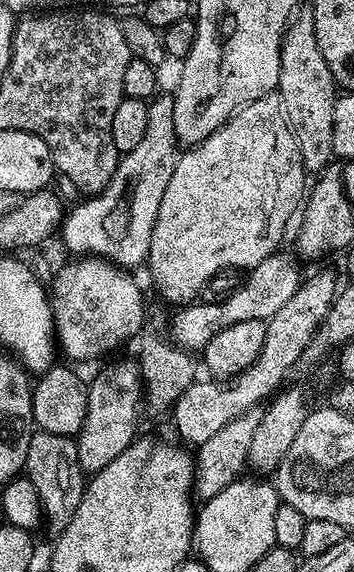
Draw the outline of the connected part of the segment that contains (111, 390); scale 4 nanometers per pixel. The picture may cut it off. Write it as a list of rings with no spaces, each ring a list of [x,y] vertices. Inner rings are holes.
[[[118,361],[110,365],[98,381],[90,381],[86,394],[88,395],[88,411],[80,431],[76,435],[78,443],[78,462],[83,474],[98,473],[120,451],[124,451],[136,439],[138,429],[138,409],[140,398],[143,396],[142,371],[137,364],[130,361]]]

